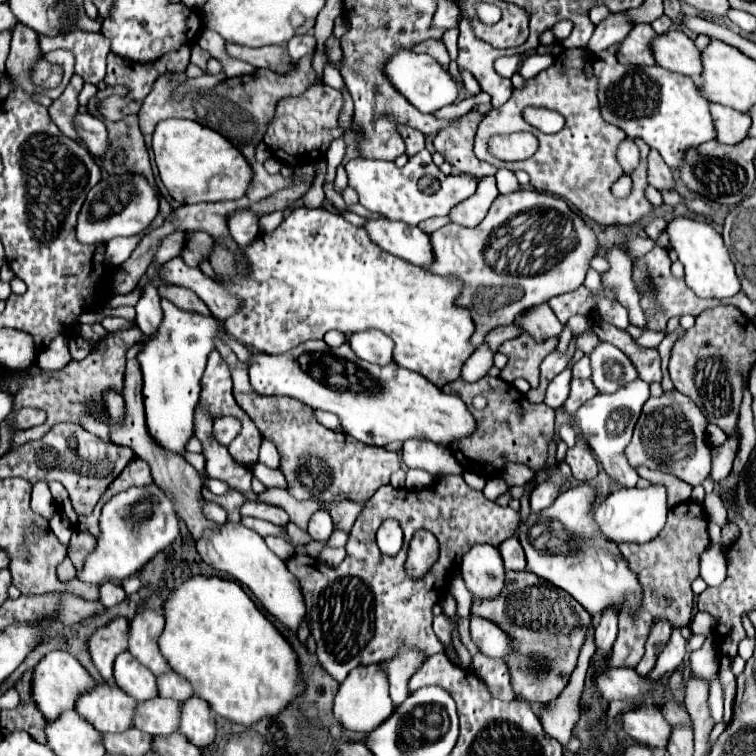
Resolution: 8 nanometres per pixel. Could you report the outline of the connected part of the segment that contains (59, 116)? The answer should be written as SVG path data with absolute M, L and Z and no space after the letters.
M72 76L68 88L62 92L62 96L58 100L54 100L52 108L50 110L50 118L52 122L66 134L70 136L72 140L76 140L76 132L74 132L74 126L72 126L72 116L74 112L78 110L78 94L82 90L82 78L80 76Z

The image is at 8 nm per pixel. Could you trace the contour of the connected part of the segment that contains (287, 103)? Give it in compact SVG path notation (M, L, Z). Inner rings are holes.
M326 84L312 86L302 96L296 98L282 98L276 106L276 116L270 122L268 132L264 136L264 142L270 148L272 156L286 166L302 166L324 158L324 152L328 150L330 142L344 134L342 126L338 124L342 106L344 106L342 92Z

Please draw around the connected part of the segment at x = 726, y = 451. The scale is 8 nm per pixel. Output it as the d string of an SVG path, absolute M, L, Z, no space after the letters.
M738 432L734 436L728 436L724 444L712 448L712 472L710 472L710 478L714 482L718 480L724 480L728 474L730 474L730 468L732 468L732 462L736 458L736 452L738 452Z

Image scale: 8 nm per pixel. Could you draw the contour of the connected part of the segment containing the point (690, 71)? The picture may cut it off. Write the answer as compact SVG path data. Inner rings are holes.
M670 30L658 36L652 44L652 54L656 58L656 64L670 72L692 78L702 74L700 50L682 30Z

